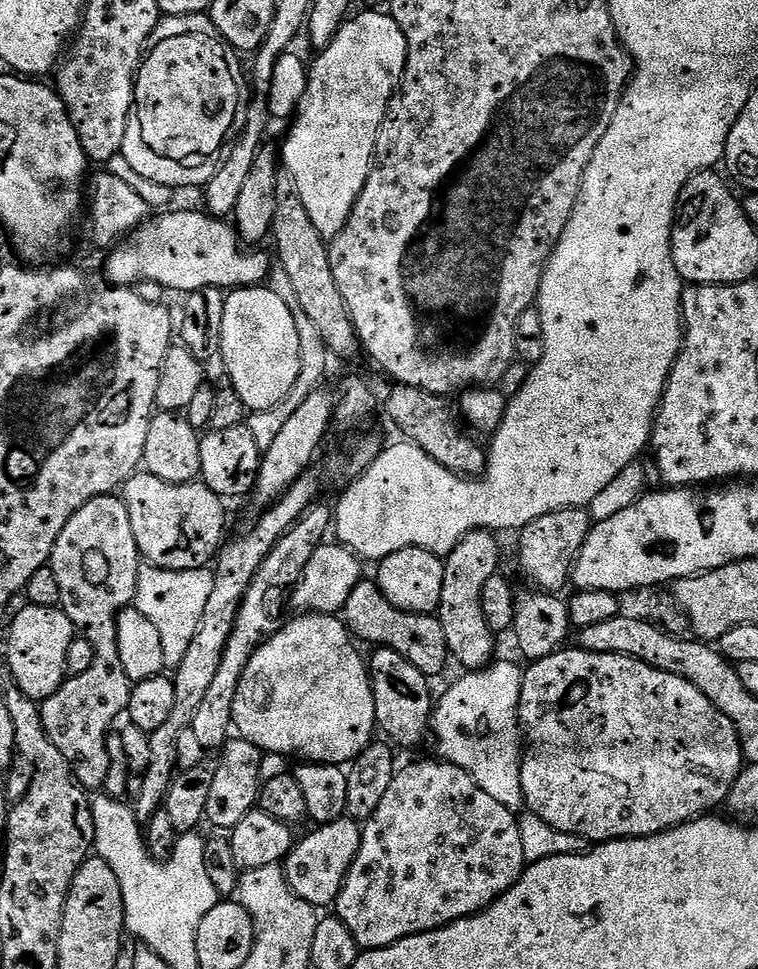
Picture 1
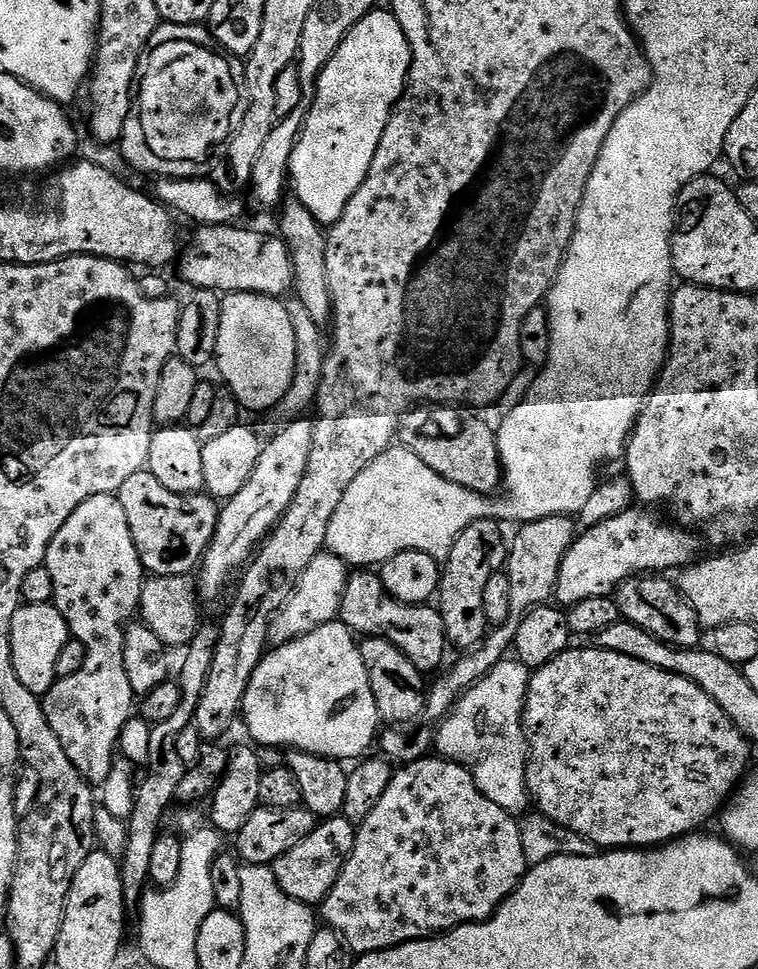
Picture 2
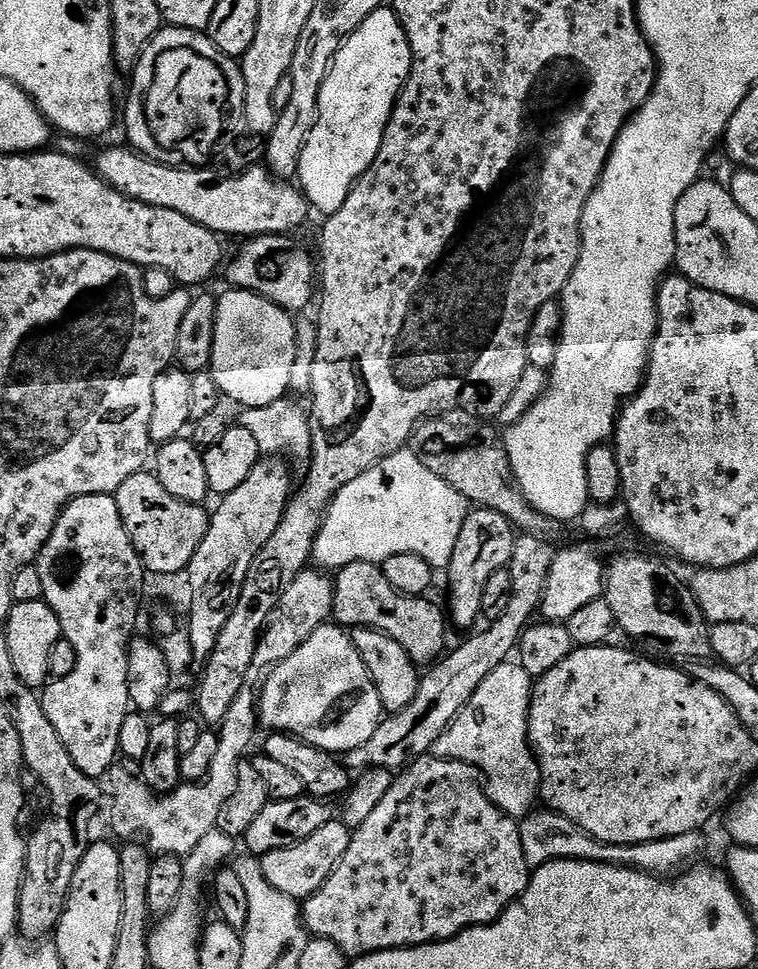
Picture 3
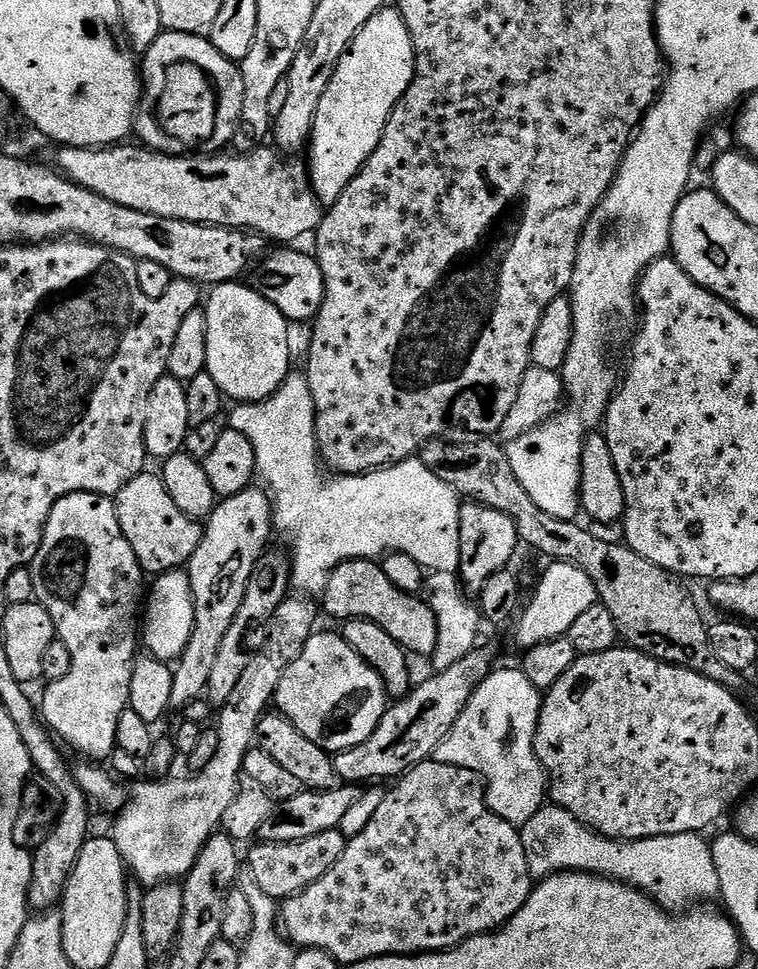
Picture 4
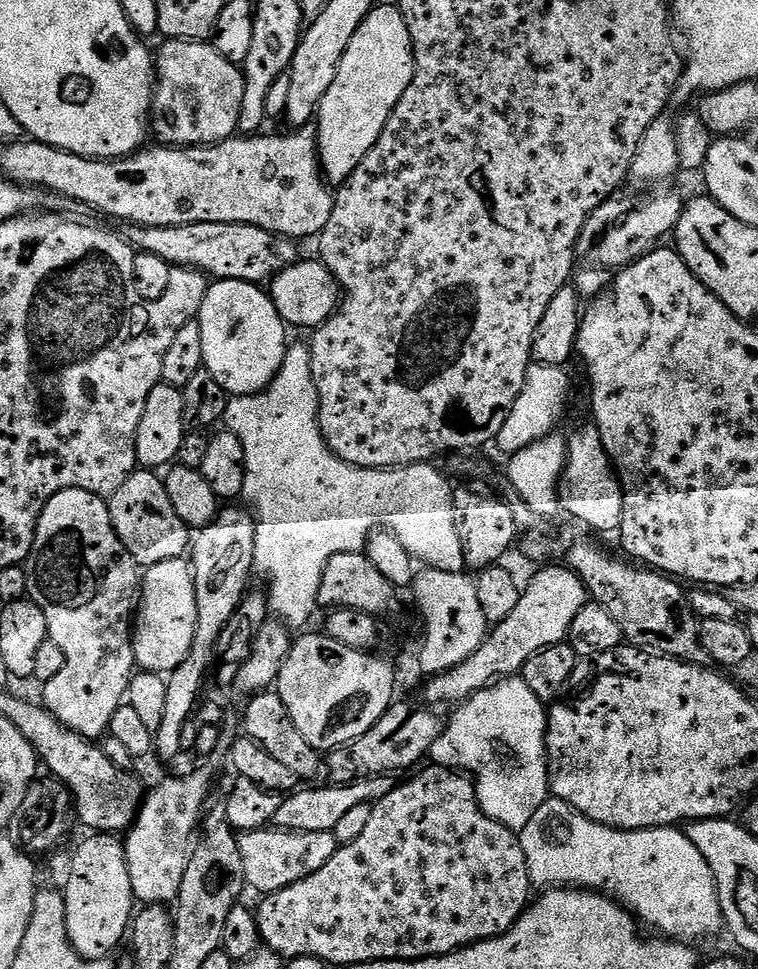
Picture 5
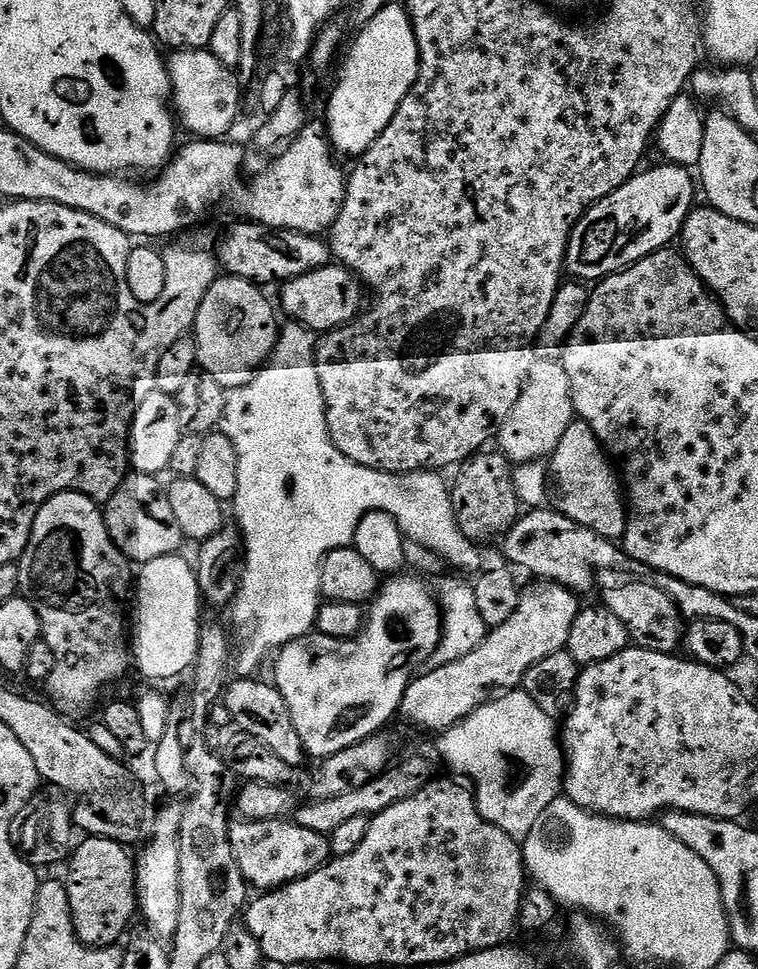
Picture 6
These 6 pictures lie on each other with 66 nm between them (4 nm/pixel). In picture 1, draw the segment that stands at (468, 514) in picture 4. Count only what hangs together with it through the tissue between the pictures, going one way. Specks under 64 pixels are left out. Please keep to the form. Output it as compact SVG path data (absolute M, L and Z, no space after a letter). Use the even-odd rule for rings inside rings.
M488 530L466 534L466 538L462 538L444 560L444 582L438 618L442 622L442 630L446 630L451 659L455 663L457 660L464 670L487 668L497 655L497 637L490 626L486 626L486 617L482 615L482 586L486 586L487 580L501 571L500 544L492 536L495 535Z

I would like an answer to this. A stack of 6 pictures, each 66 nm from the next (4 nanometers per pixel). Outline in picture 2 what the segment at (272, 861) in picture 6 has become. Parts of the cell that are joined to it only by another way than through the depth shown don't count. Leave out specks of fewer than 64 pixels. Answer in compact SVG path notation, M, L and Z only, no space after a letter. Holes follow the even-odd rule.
M329 816L321 819L315 830L294 850L286 850L282 858L278 858L271 865L278 885L290 896L302 904L319 906L325 898L334 890L334 882L338 882L338 874L342 874L344 863L354 850L357 825L352 824L345 816Z

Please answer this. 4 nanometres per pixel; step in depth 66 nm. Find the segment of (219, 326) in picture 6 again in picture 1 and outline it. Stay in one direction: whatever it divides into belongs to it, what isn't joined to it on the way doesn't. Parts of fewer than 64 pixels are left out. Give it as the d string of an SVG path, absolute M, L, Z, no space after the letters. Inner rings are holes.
M268 286L229 291L220 356L228 371L227 379L249 413L278 406L294 390L300 370L298 326L294 326L290 306L286 306L286 302L282 302L282 298Z

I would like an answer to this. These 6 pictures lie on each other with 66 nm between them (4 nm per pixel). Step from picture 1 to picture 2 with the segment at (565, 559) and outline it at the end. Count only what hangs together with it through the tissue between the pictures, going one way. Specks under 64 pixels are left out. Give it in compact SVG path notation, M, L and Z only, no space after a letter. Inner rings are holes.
M551 516L541 520L532 520L528 524L517 527L516 537L511 537L508 546L508 563L506 571L510 578L510 618L506 623L493 627L480 647L465 651L464 656L445 676L437 675L436 681L431 681L430 691L424 701L423 722L415 726L392 726L388 733L381 735L378 748L389 761L397 765L412 764L415 760L423 760L429 755L434 744L434 728L452 712L456 701L464 693L469 692L494 666L498 666L513 651L518 626L528 616L533 608L547 605L555 597L558 570L562 570L562 558L576 541L578 524L571 516ZM440 676L440 677L439 677ZM428 724L432 724L431 726ZM417 727L417 728L416 728ZM381 748L381 749L380 749ZM429 748L429 752L428 752ZM397 760L397 761L396 761Z

